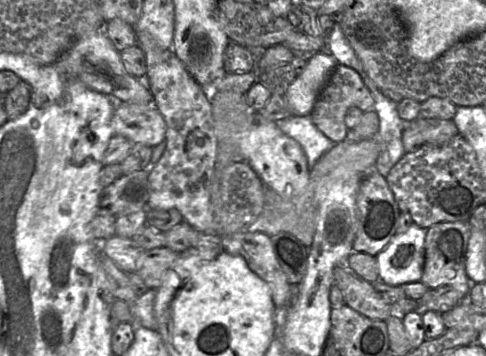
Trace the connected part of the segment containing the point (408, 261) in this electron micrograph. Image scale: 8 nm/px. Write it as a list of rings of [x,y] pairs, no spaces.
[[[412,223],[403,234],[395,234],[375,256],[379,280],[391,286],[421,281],[425,262],[426,229]]]

